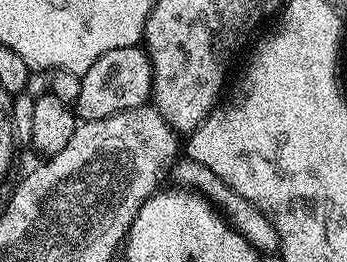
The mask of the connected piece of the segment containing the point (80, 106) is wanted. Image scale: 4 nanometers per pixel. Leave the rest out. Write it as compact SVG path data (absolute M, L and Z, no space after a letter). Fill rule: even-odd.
M122 46L122 50L110 50L102 54L83 72L80 78L80 99L74 111L81 121L110 118L122 110L137 108L149 103L152 95L152 63L148 53L140 46Z

